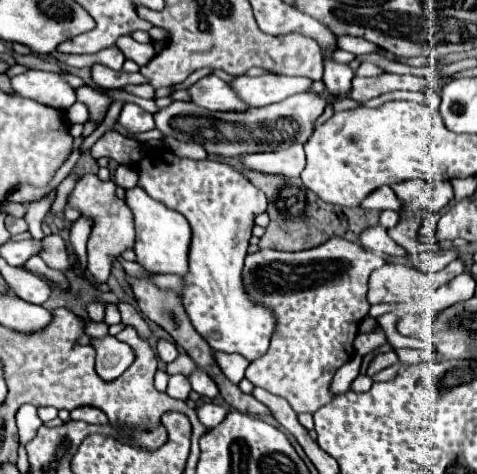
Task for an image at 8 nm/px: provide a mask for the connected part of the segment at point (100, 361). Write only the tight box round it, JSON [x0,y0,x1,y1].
[89,335,135,381]

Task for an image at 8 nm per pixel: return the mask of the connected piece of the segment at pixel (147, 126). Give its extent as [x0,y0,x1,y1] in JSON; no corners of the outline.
[119,103,155,133]

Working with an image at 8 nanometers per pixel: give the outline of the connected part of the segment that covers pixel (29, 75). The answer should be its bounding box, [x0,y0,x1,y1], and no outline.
[11,69,77,111]

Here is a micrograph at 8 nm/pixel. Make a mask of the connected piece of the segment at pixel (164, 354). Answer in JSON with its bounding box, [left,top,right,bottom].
[157,339,179,363]

